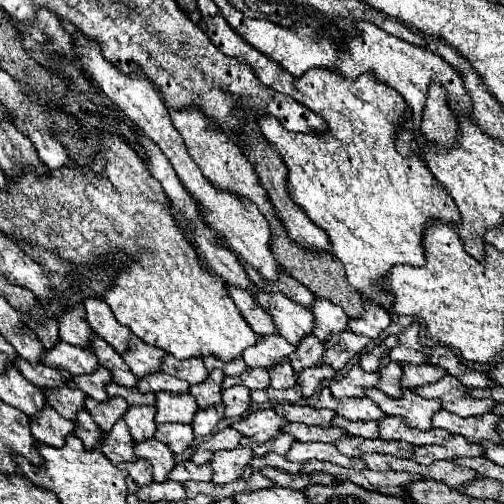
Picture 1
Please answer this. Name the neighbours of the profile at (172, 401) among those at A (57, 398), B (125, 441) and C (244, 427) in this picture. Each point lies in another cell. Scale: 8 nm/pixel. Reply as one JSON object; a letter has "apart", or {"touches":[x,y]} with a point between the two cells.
{"A":"apart","B":"apart","C":"apart"}

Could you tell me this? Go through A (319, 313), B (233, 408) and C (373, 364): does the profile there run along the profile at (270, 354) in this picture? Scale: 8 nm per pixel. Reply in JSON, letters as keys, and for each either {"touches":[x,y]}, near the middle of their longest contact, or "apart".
{"A":"apart","B":"apart","C":"apart"}

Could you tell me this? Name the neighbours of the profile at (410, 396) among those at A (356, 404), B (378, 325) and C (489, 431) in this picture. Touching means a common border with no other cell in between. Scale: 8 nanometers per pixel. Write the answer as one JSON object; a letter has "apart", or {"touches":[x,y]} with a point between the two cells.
{"A":{"touches":[377,405]},"B":"apart","C":{"touches":[433,416]}}

